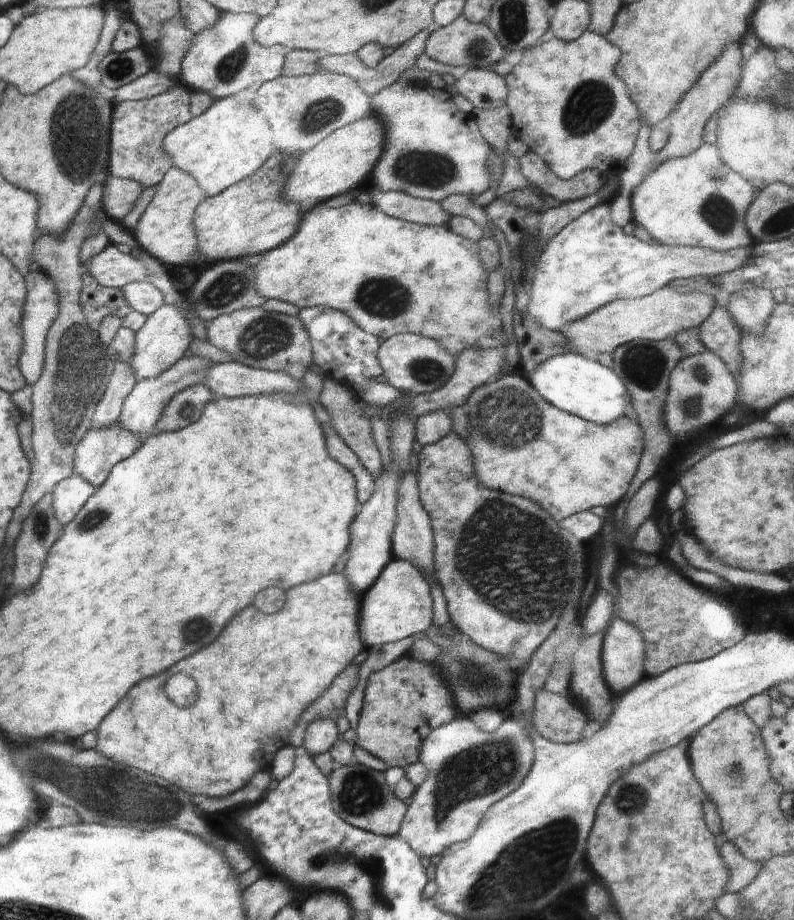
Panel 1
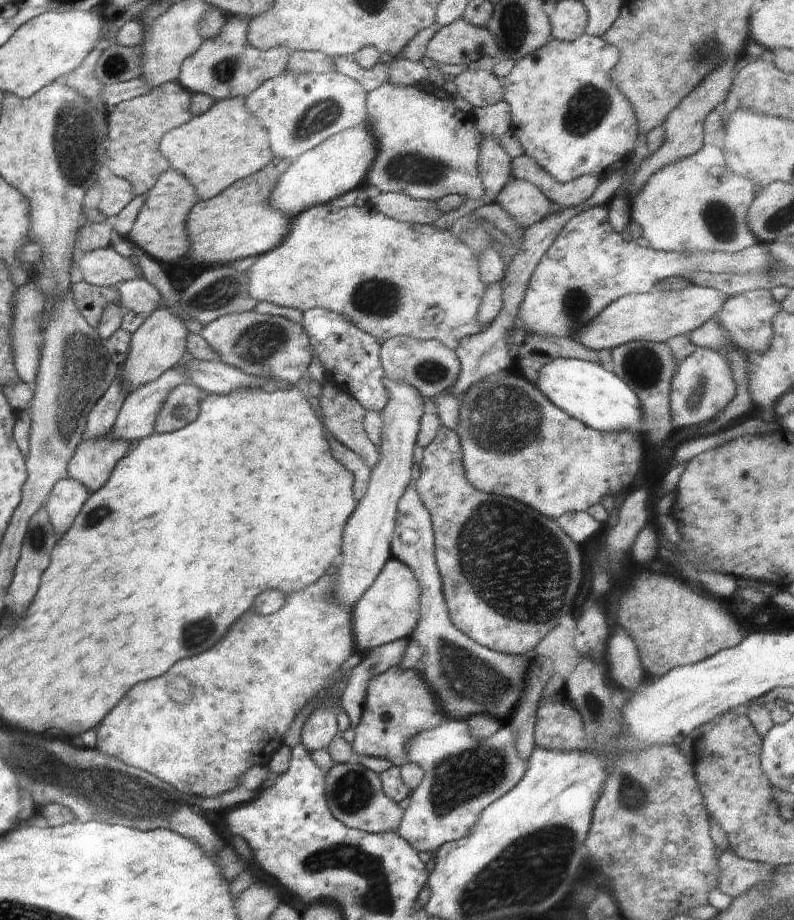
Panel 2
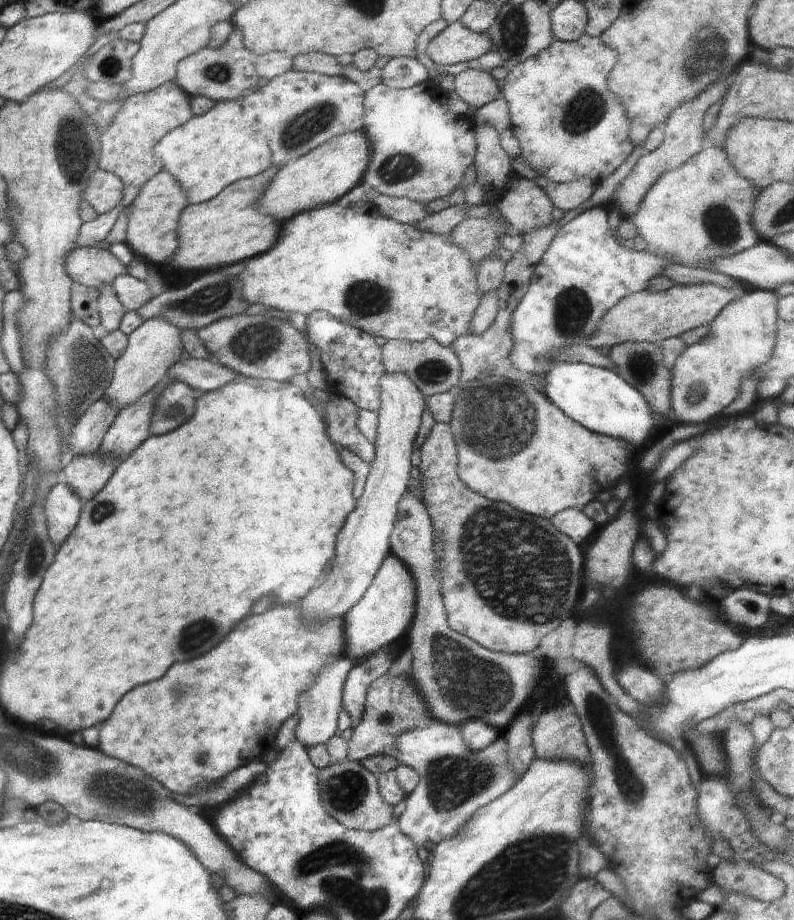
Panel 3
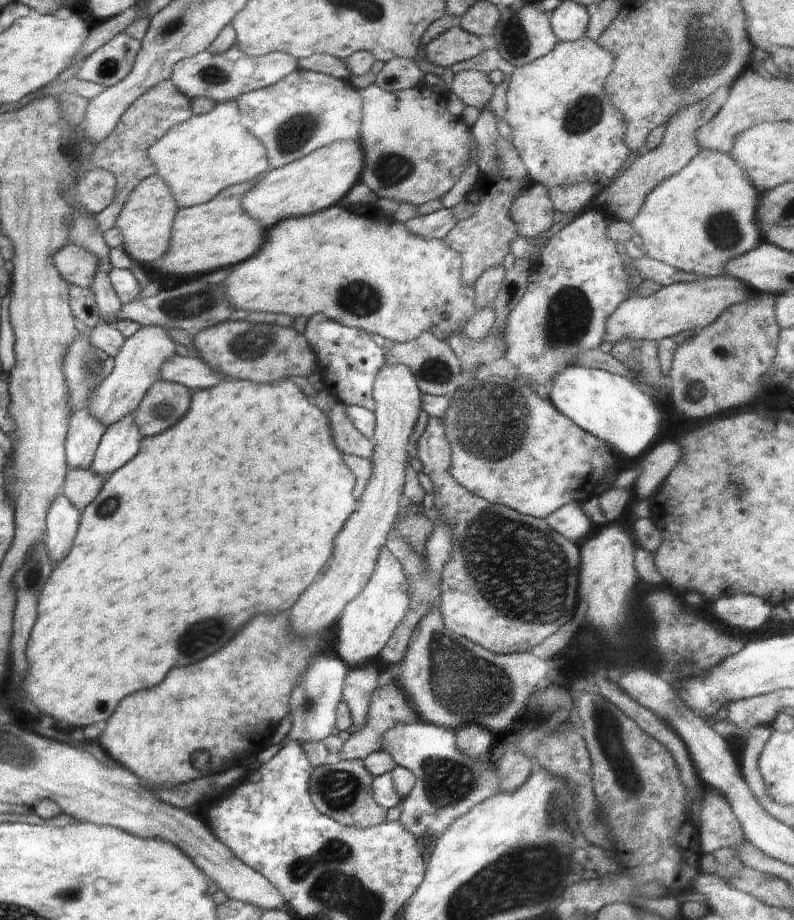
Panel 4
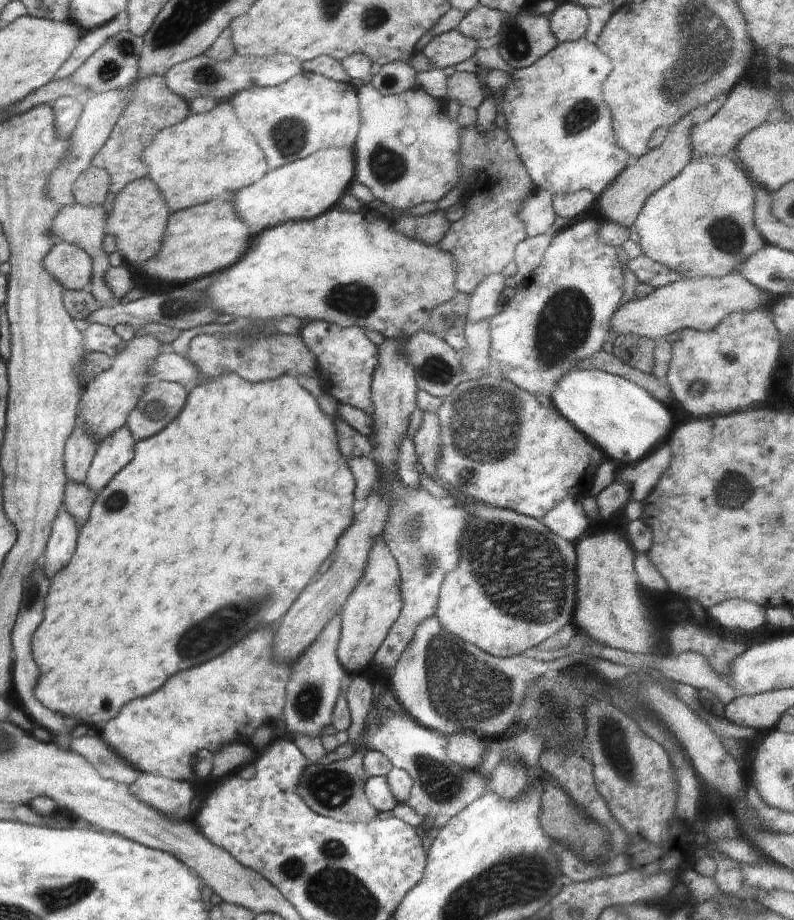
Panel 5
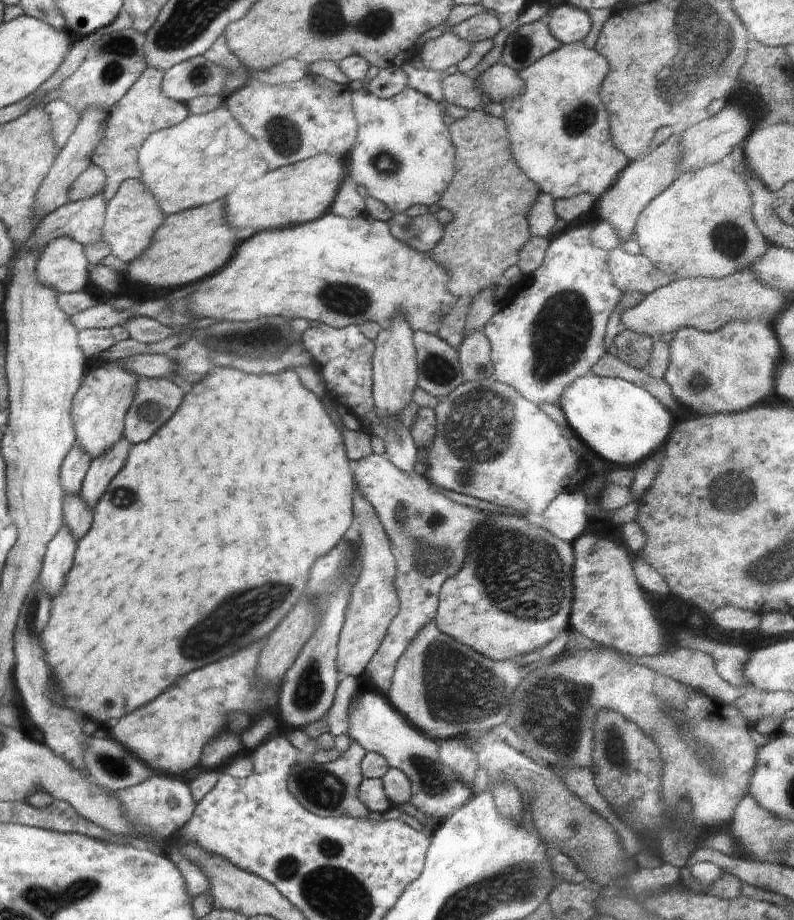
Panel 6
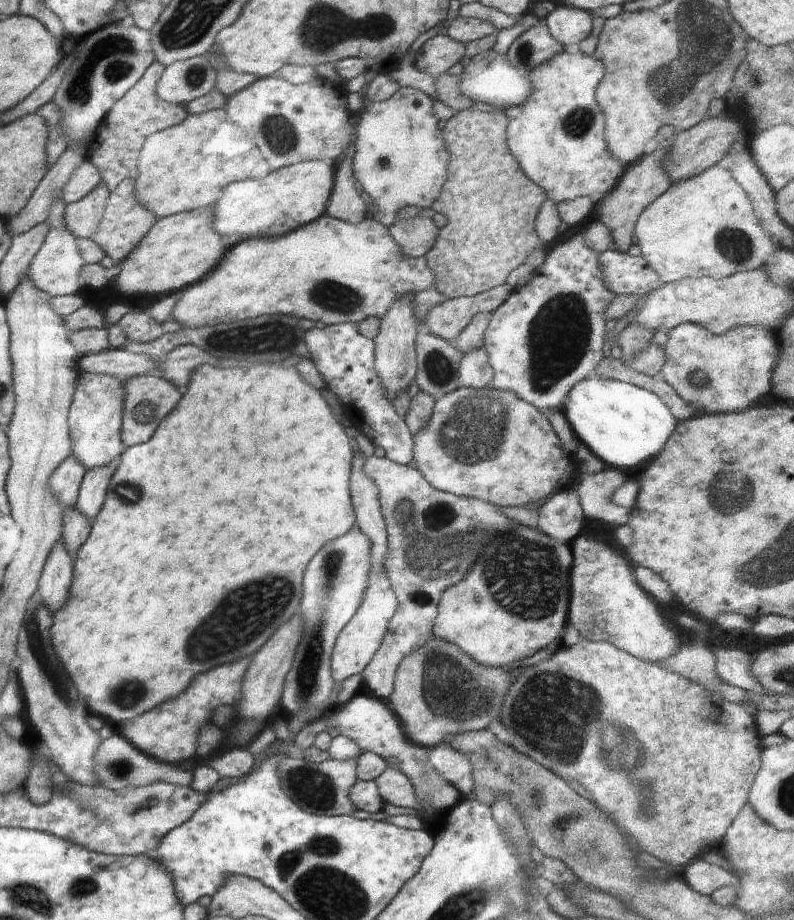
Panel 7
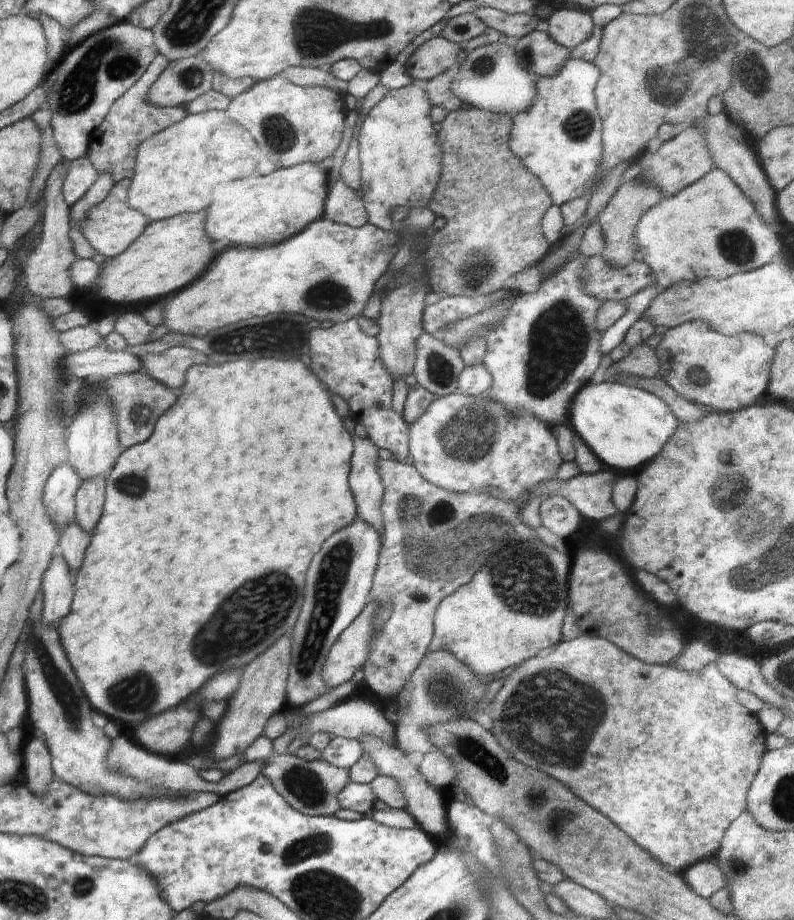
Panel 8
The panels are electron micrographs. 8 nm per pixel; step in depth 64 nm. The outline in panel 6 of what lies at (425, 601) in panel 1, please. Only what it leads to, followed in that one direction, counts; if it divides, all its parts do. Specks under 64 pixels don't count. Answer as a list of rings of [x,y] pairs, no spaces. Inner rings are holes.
[[[356,484],[355,488],[353,517],[354,520],[360,520],[359,532],[363,549],[337,644],[337,667],[341,678],[350,674],[358,677],[365,672],[370,659],[386,636],[388,625],[400,610],[395,587],[397,564],[391,551],[391,542],[373,506],[357,492]]]

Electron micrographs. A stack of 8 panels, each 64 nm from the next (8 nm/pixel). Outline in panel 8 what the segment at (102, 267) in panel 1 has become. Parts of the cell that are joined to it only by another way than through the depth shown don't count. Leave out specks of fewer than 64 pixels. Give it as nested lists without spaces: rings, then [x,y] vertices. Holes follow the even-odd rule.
[[[62,160],[51,172],[48,180],[45,182],[45,209],[43,220],[41,222],[41,234],[38,244],[28,257],[23,276],[27,280],[28,292],[36,298],[72,298],[76,289],[75,283],[71,277],[71,268],[75,262],[80,259],[74,253],[70,234],[72,227],[70,224],[70,206],[64,200],[64,186],[66,185],[66,174],[68,164]]]

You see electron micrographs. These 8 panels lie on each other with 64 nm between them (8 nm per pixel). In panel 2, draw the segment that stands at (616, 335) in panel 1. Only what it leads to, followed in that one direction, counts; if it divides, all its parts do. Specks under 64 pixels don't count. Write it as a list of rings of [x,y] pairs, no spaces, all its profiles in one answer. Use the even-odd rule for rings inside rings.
[[[691,285],[684,290],[653,290],[650,293],[628,294],[608,304],[604,311],[600,312],[586,328],[576,332],[575,340],[578,340],[584,348],[599,352],[610,350],[630,342],[666,343],[670,338],[686,335],[692,330],[703,326],[706,322],[716,317],[723,308],[726,296],[718,292],[716,288],[707,288],[699,285]]]

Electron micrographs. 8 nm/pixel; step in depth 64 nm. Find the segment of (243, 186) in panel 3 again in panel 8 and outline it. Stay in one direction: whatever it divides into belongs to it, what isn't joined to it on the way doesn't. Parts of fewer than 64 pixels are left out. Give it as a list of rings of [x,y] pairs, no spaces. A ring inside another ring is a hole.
[[[197,212],[192,214],[179,214],[167,219],[160,219],[157,221],[151,221],[147,224],[146,230],[144,230],[143,234],[139,236],[138,239],[135,240],[134,243],[130,244],[126,251],[120,253],[116,258],[108,260],[106,264],[102,264],[102,272],[99,280],[97,282],[97,286],[94,289],[99,290],[102,298],[104,300],[109,300],[110,302],[120,302],[120,304],[132,304],[132,302],[142,302],[142,300],[150,300],[150,298],[160,298],[160,294],[175,294],[178,293],[179,290],[182,290],[185,286],[192,284],[198,277],[202,276],[208,268],[209,264],[218,256],[219,249],[217,246],[220,245],[220,242],[215,245],[214,242],[211,241],[211,238],[207,235],[207,232],[204,232],[204,212]]]

